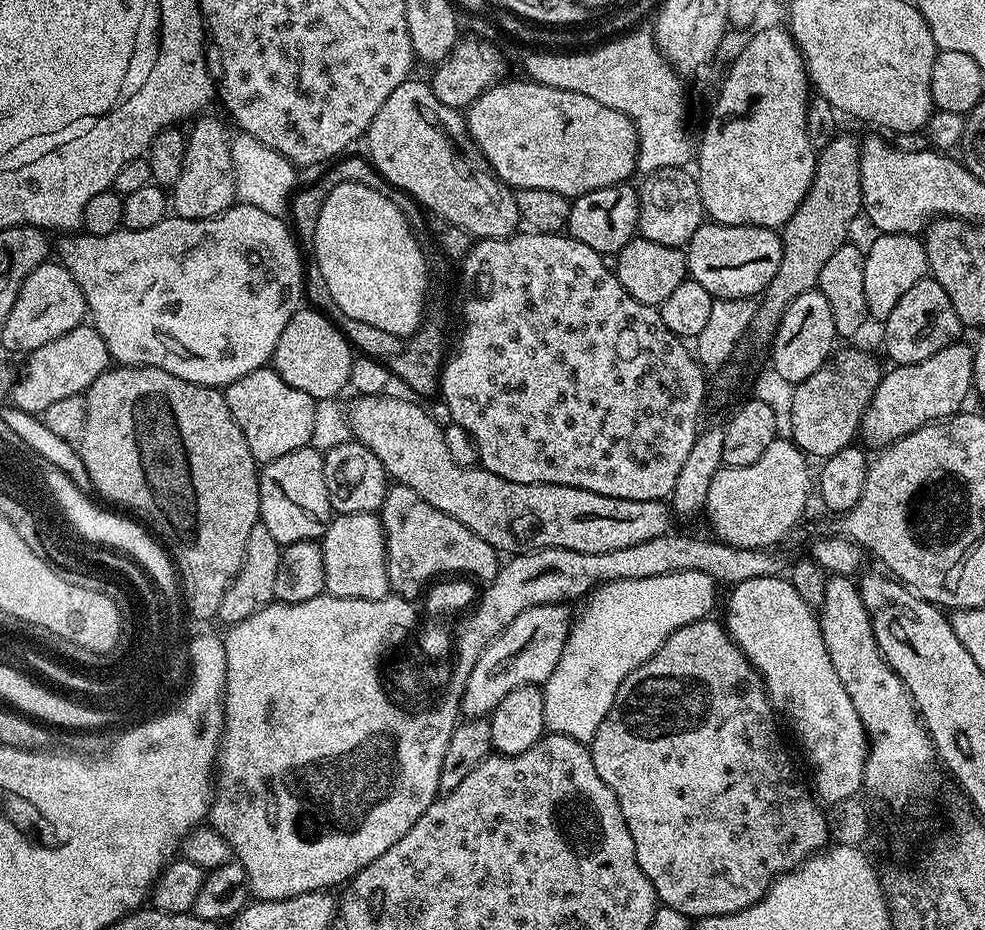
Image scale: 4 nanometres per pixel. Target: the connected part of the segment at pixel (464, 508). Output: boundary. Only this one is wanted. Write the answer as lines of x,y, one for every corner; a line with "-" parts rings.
385,394
382,396
356,396
355,399
353,399
353,404
351,405
349,403
347,405
348,427
351,435
354,437
355,443
365,444
365,446
376,455
378,462
382,462
384,471
388,473
389,477
391,477
395,483
410,486
410,490
414,490
414,494
418,494
423,500
430,502
430,506
434,506
434,510
442,510
442,514
450,514
450,518
458,518
458,522
462,522
462,526
474,530
474,534
478,534
478,538
490,542
490,546
495,548
497,553
519,554
521,552
536,552
539,548
561,548
562,550
578,550
578,554
606,554
610,550
626,550
626,546
638,546
638,542
650,542
650,538
666,536
673,531
672,520
674,520
674,513
672,508
663,500
610,498
606,494
594,494
594,490
578,490
574,486
506,482
506,478
498,478
498,474
490,474
490,470
479,466
463,468
463,466
452,457
452,448
448,445
448,440
444,437
444,432
440,429
439,422
420,405
423,403
417,402
412,398
399,400
398,397
392,395
393,394

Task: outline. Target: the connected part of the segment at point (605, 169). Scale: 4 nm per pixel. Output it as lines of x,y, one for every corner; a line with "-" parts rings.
508,78
499,84
492,85
473,104
469,104
466,109
468,134
478,146
480,153
486,158
488,167
495,172
497,178
502,183
508,185
513,190
522,188
554,190
563,196
575,198
587,192
602,190
606,186
623,184
633,179
631,177
632,172
635,173
637,171
636,159
638,158
638,150
640,149
640,135
636,132
634,122
630,118
626,118
626,114
622,114
618,110
610,110
610,106
602,106
602,102
594,102
594,98
586,98
586,94
574,94
570,90
554,90
550,86
535,84
535,82
527,78
519,79
511,80
511,78

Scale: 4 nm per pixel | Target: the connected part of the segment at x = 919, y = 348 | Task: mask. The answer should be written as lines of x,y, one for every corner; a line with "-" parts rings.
931,278
919,280
906,290
906,294
902,294
898,306
890,310
890,318
883,321
882,328
884,348
893,365
922,362
930,358
930,354
938,354
938,350
957,343
962,333
960,319
950,303
950,294
946,294
946,290
942,290
942,286

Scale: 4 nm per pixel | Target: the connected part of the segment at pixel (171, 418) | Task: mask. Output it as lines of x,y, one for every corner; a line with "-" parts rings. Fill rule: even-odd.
112,366
109,367
107,372
102,373
100,377
89,386
88,391
83,393
83,399
85,404
85,426
82,429
80,437
78,439
78,446
80,446
80,464
84,467
84,472
88,475
88,480
92,483
92,488
101,496
104,500
109,500
109,505
115,506
120,510
127,510
129,513
135,514
141,521
147,522
149,520
152,523
150,525
151,531
155,533
157,537
162,541
165,549
171,555
171,561
175,565
175,570
178,573
178,584
182,589
183,603
186,605
186,609
189,615
194,619
206,619
211,621
216,616
218,606
222,606
222,594
226,594
226,590
230,586
230,582
238,574
238,570
242,566
244,561
244,555
246,554
246,541
250,538
250,530
254,530
254,526
260,523
260,473
258,471
258,460
257,457
252,455
252,448
246,446
246,438
244,432
238,430
238,422
235,416
230,414
230,406
228,405
228,397
219,388
207,388
201,384
195,384
194,382
186,382
182,378
174,378
174,374
166,374
166,370
161,368
130,368
127,366

